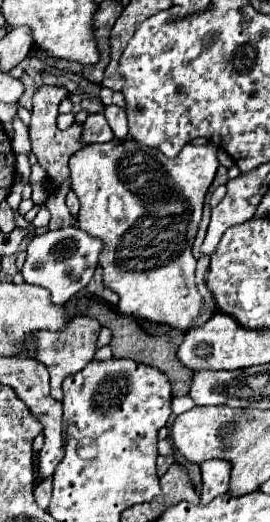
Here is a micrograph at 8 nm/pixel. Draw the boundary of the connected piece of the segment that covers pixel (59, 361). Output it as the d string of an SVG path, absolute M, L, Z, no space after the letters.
M76 316L74 320L70 320L62 330L58 332L46 332L46 330L38 330L32 334L32 338L36 340L34 350L30 352L30 356L38 362L42 362L48 372L50 372L50 386L52 386L52 398L54 400L62 400L62 390L60 384L66 376L80 372L96 354L96 338L100 332L100 324L94 318L86 318L86 316Z

